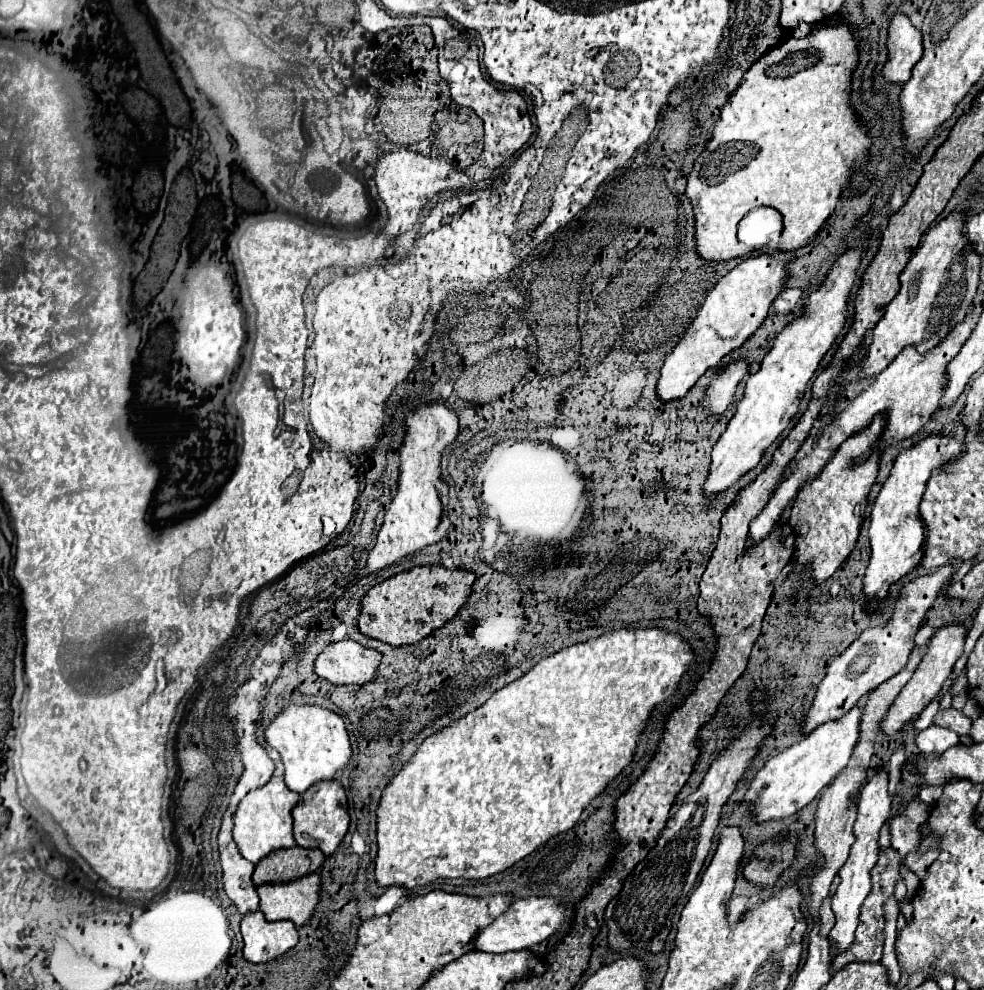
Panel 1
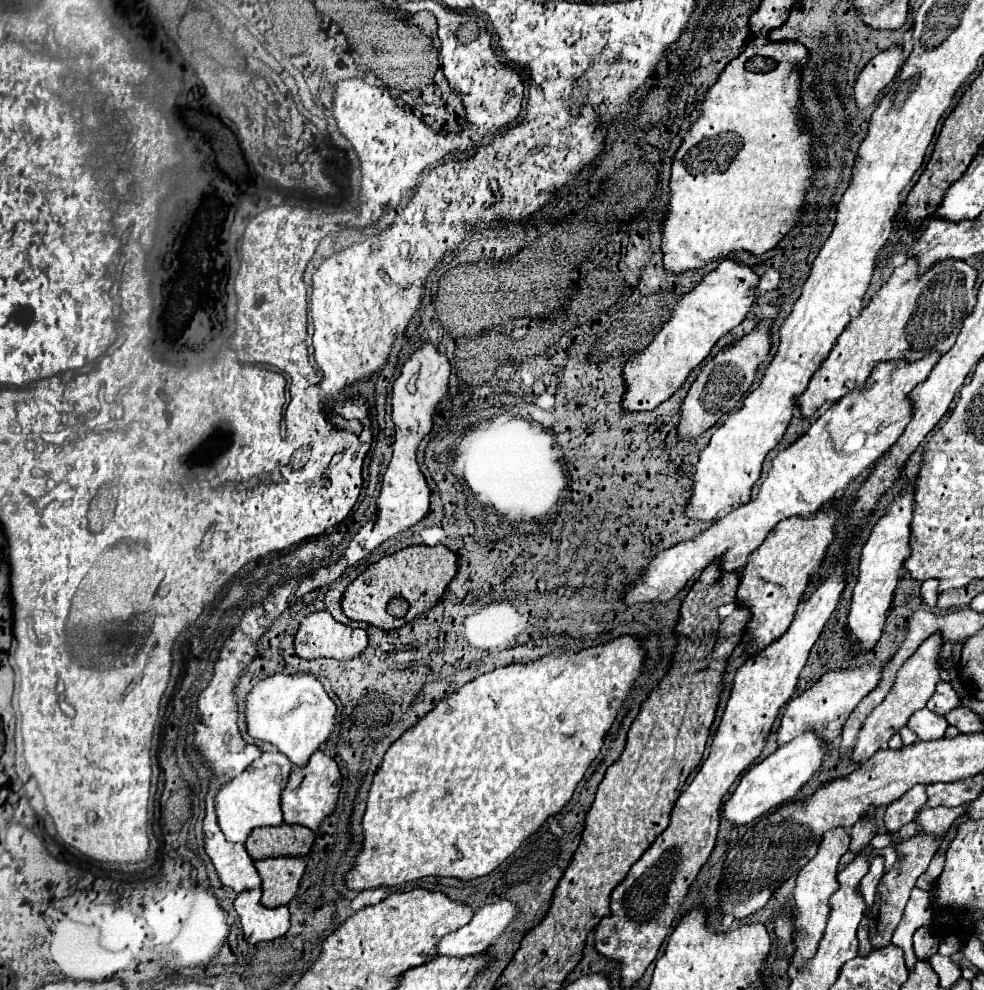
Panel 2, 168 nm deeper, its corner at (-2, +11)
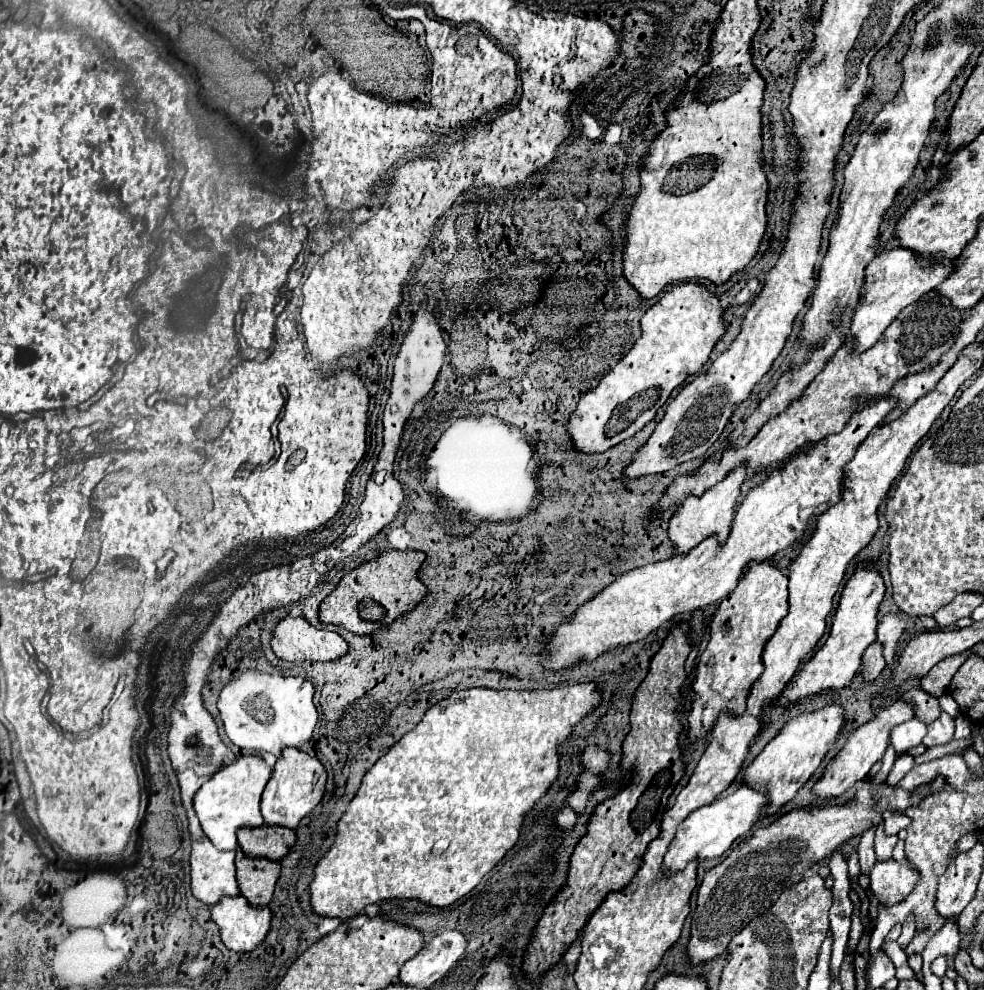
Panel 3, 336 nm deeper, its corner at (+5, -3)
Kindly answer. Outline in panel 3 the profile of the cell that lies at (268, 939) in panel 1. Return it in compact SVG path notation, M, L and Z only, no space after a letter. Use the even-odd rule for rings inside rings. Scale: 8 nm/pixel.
M243 895L221 899L211 909L211 919L219 925L225 947L237 953L257 949L271 929L271 911L251 907Z

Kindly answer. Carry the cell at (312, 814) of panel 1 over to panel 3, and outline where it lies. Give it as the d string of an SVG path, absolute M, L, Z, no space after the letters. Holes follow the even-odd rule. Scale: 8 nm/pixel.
M287 747L283 757L277 759L273 767L273 775L263 791L261 801L261 813L267 825L279 825L287 829L297 829L299 823L323 801L325 795L325 783L327 783L327 771L319 763L319 759Z

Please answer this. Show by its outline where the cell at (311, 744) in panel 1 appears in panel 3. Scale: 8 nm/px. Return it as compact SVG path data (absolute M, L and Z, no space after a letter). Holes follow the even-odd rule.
M247 671L231 679L219 695L219 713L227 737L243 749L257 749L281 757L285 747L301 749L313 737L317 709L313 705L313 685L305 677L283 677Z

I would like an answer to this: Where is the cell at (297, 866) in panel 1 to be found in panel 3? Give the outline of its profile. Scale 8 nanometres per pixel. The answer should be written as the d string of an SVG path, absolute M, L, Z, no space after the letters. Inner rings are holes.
M257 827L241 829L237 833L239 847L247 857L265 857L271 861L281 861L289 849L295 845L297 835L285 827Z

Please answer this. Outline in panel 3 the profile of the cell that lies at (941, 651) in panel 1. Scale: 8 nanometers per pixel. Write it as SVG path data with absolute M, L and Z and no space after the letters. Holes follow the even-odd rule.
M899 699L895 703L891 703L889 707L881 709L871 721L867 721L865 725L857 727L849 739L845 741L843 749L837 753L837 757L833 759L831 767L825 769L823 777L817 781L813 793L819 797L819 799L827 799L827 797L839 797L841 793L845 793L847 789L851 789L853 785L857 785L859 781L863 781L869 773L869 769L883 759L885 751L887 751L887 745L889 745L889 735L891 735L891 729L899 723L905 723L909 719L915 717L915 705L913 703L907 703L905 699Z

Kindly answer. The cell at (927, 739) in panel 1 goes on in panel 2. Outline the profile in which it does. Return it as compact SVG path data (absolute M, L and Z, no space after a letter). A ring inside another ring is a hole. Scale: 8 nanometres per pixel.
M920 709L908 719L906 727L912 729L922 741L934 741L934 739L944 737L948 723L944 717L932 713L930 709Z

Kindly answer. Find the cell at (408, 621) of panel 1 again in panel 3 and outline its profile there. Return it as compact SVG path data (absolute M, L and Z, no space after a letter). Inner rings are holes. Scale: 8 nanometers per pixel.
M387 551L387 553L381 553L375 561L367 561L363 565L359 565L349 575L345 575L339 581L339 585L335 587L335 591L329 597L325 597L325 601L321 603L321 607L319 607L321 623L339 625L357 635L371 635L373 631L377 631L381 627L389 627L397 617L413 611L413 607L417 607L421 603L421 599L425 599L427 587L419 579L419 569L421 569L423 561L425 561L425 553L421 553L421 551ZM363 599L373 599L379 605L383 605L387 609L385 619L379 623L363 621L359 617L359 603Z

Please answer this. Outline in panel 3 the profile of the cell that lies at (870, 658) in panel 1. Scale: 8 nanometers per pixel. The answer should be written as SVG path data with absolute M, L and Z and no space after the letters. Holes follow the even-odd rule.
M827 705L813 713L801 713L781 727L781 731L765 745L765 749L757 755L757 759L745 769L743 781L753 787L765 787L769 791L769 811L767 815L777 813L787 801L795 797L795 793L809 781L809 777L817 771L823 757L835 745L839 731L845 723L845 709L841 705Z

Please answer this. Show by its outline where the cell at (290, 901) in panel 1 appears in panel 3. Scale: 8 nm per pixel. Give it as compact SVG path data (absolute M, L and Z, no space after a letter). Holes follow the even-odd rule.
M237 849L237 883L253 907L267 907L273 899L275 885L281 875L281 865L269 859L253 859Z

